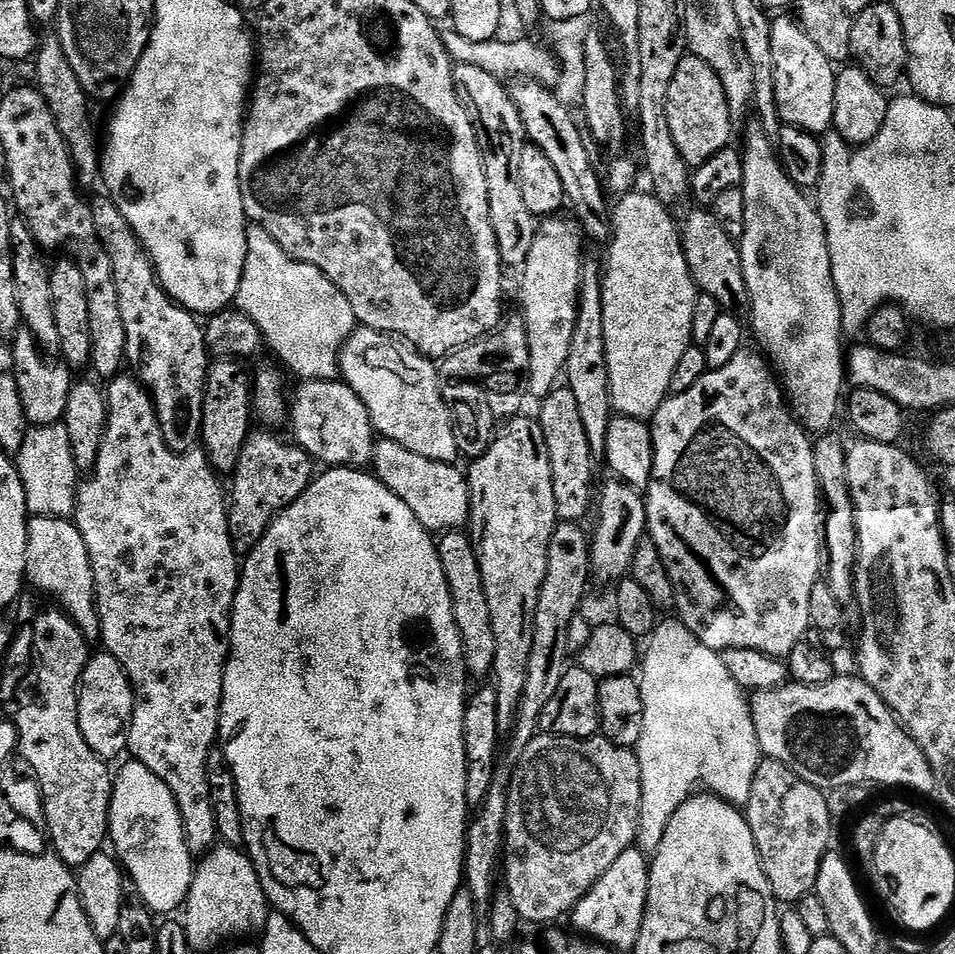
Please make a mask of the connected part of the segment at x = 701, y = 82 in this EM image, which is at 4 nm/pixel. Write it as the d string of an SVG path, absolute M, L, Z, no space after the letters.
M688 54L678 62L664 105L670 134L674 136L678 154L687 165L704 164L714 154L729 147L731 140L728 139L732 136L734 121L726 102L726 90L722 82L718 82L718 74L714 74L714 70L710 70L702 58Z

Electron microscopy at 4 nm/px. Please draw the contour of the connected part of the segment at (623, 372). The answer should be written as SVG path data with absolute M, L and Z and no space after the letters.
M633 190L619 197L611 205L612 238L607 245L608 261L602 264L602 326L606 330L606 366L610 378L610 394L612 395L612 407L619 415L632 416L635 420L647 421L660 408L660 403L668 399L670 395L670 378L674 378L674 369L682 354L686 354L688 348L693 347L692 323L694 322L694 302L698 295L696 283L692 281L692 275L686 262L686 254L680 245L680 230L674 216L671 216L669 205L662 203L651 191Z

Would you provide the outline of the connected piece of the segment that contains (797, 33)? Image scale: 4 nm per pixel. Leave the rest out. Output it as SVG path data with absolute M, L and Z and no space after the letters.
M788 14L777 15L772 20L772 33L770 34L770 50L774 54L774 98L776 99L776 109L780 115L781 121L787 127L800 128L803 132L811 132L813 134L824 134L832 128L832 119L834 118L834 86L836 85L837 69L834 67L833 61L826 58L826 54L822 54L822 50L818 50L818 46L814 46L814 41L810 39L810 34L806 34L806 30L802 30L799 19L793 18Z

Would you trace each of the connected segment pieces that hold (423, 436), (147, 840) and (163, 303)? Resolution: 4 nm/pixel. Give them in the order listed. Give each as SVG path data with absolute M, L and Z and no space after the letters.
M357 327L340 351L339 375L362 398L372 426L385 440L398 442L422 458L456 464L460 451L454 438L452 415L440 393L438 368L398 336Z
M129 759L127 763L121 766L120 773L115 773L112 782L112 801L108 811L110 844L116 847L114 855L122 865L127 879L138 890L145 906L153 914L172 914L175 913L172 912L175 908L176 911L183 909L194 871L194 857L184 837L180 807L174 794L170 794L170 786L166 786L166 782L162 782L162 778L154 774L154 770L146 770L146 766L142 766L137 760Z
M106 194L91 197L90 203L94 214L94 230L102 242L108 256L108 267L112 270L112 285L116 288L118 310L122 310L122 326L126 330L126 364L137 380L144 385L152 404L156 407L156 417L162 430L162 438L172 452L187 452L197 447L202 426L202 402L204 401L204 383L208 377L210 353L204 340L201 321L193 313L180 307L165 292L152 267L152 259L144 251L142 242L134 234L130 222L122 218L122 210Z

